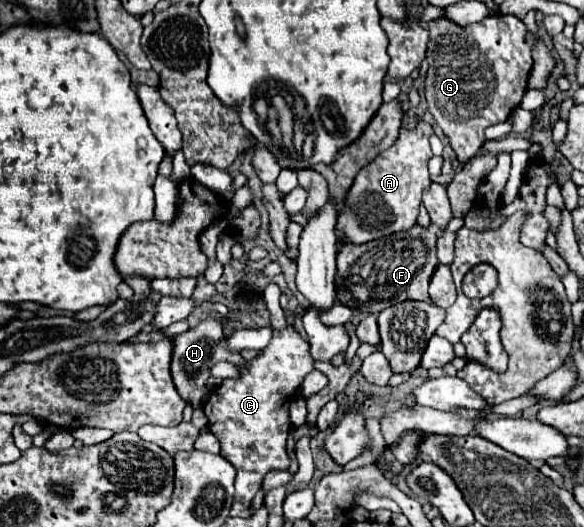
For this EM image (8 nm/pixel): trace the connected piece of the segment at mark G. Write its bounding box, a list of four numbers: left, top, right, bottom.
[426,16,532,164]

